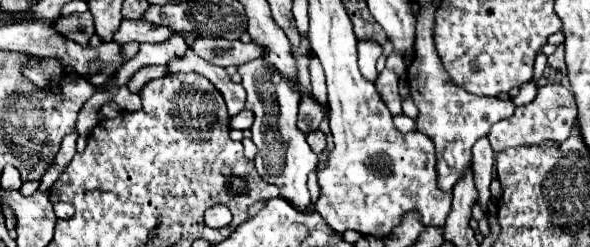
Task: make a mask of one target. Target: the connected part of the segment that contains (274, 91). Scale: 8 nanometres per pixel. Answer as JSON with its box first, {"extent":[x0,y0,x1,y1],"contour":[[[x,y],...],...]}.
{"extent":[237,59,319,210],"contour":[[[261,59],[241,64],[237,71],[242,77],[241,84],[247,92],[245,108],[255,114],[255,122],[251,126],[253,142],[259,148],[255,156],[255,168],[263,180],[267,176],[269,178],[267,182],[279,186],[281,198],[287,198],[293,202],[293,206],[297,206],[299,210],[305,210],[311,200],[307,179],[311,170],[315,170],[319,160],[317,160],[317,154],[311,152],[305,140],[305,132],[297,128],[297,112],[301,102],[301,92],[295,90],[297,82],[289,80],[277,70],[267,70],[264,60],[262,62]]]}

